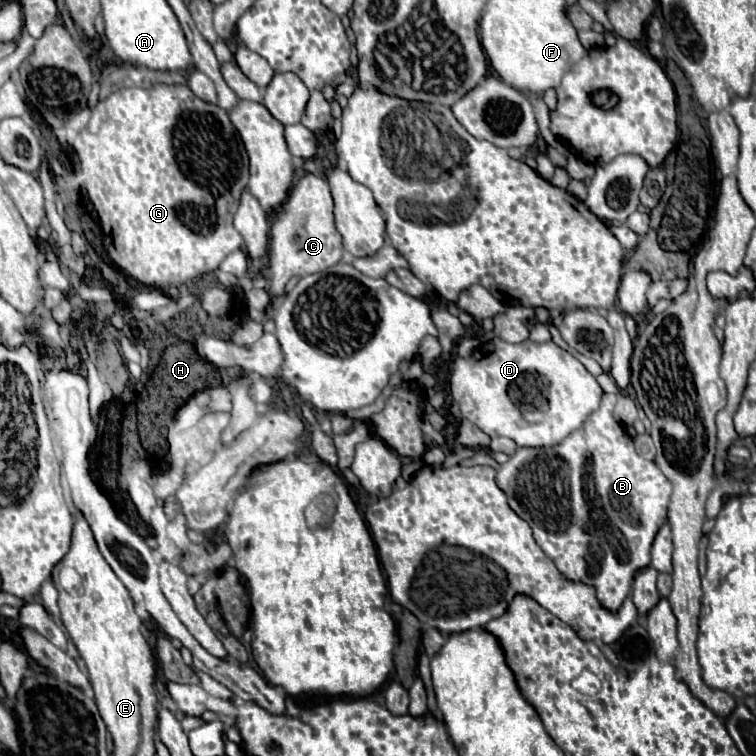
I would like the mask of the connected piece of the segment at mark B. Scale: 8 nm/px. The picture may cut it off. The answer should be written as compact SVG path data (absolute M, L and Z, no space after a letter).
M602 406L566 440L550 448L518 448L496 472L496 484L508 498L508 506L530 524L536 544L554 560L562 576L572 582L594 586L600 606L616 612L628 598L634 574L650 566L650 546L658 530L668 522L672 484L660 468L636 454L632 438Z

